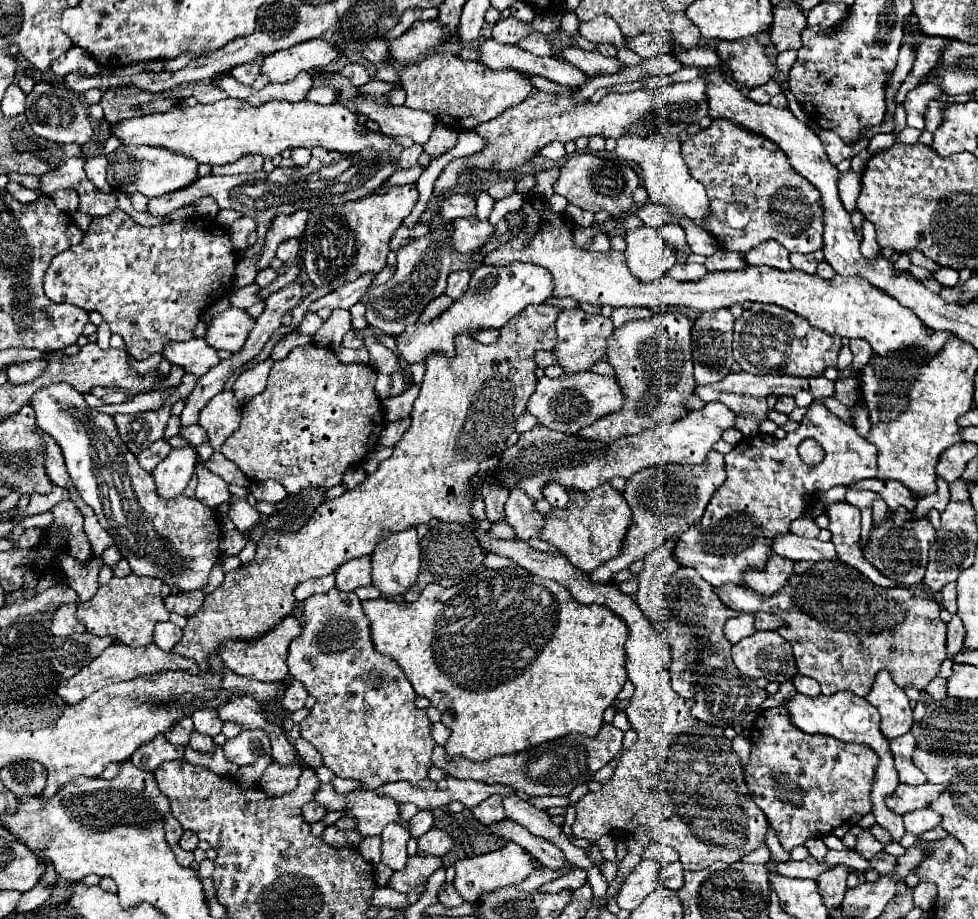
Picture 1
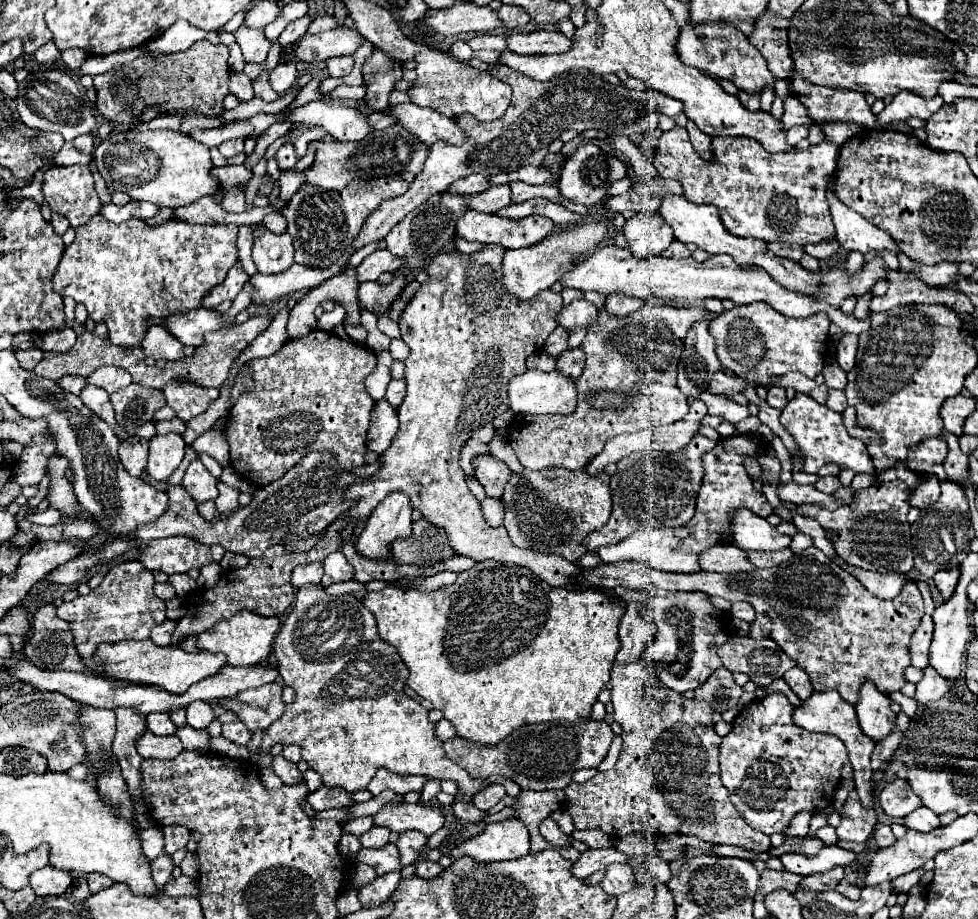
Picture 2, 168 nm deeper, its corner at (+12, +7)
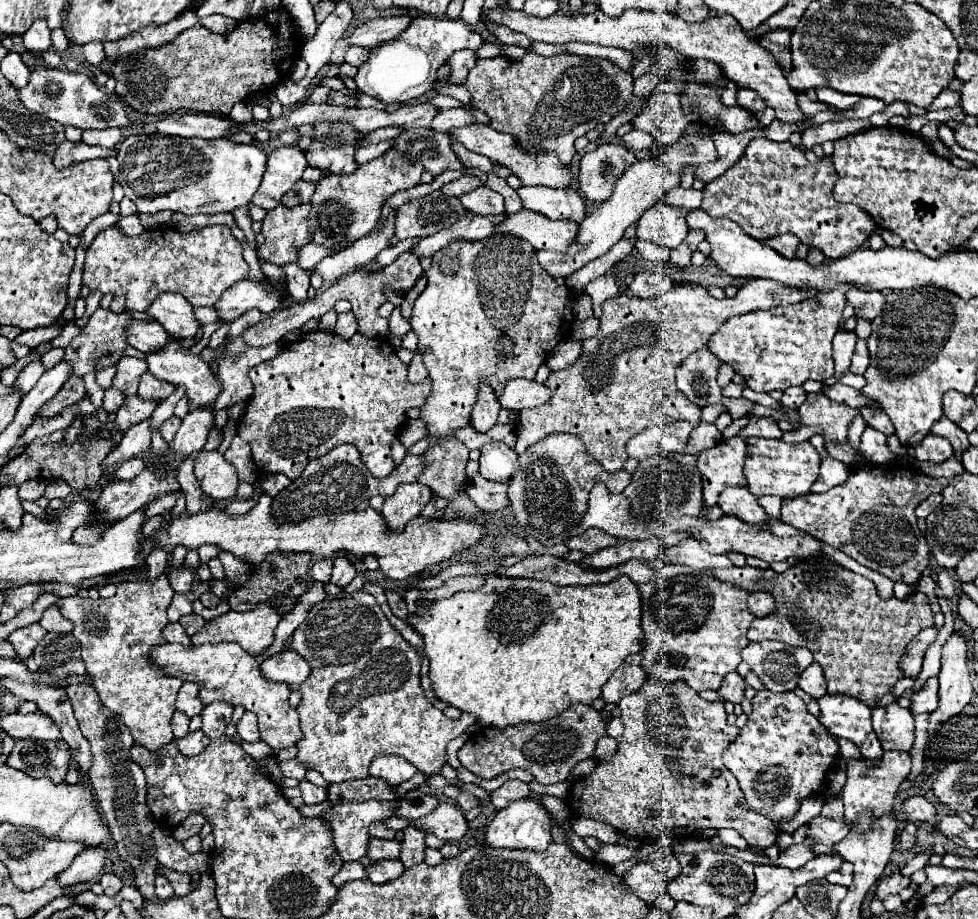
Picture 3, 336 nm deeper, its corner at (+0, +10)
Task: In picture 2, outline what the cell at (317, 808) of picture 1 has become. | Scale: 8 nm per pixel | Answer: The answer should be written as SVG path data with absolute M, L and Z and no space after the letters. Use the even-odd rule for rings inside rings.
M321 786L317 792L311 792L307 796L307 804L313 810L329 810L329 808L341 808L341 806L351 806L351 792L341 790L341 788L327 788Z

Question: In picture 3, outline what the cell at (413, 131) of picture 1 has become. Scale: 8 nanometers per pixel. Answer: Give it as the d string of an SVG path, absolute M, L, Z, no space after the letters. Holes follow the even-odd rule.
M469 125L469 127L461 127L461 129L451 129L451 133L455 133L455 137L473 153L485 155L491 159L491 163L499 163L503 167L507 167L513 175L517 175L521 179L521 183L527 185L545 185L545 187L569 187L571 183L571 171L567 165L563 165L557 157L557 153L527 153L521 151L521 147L517 147L517 143L513 143L511 135L505 133L497 133L493 127L489 125Z

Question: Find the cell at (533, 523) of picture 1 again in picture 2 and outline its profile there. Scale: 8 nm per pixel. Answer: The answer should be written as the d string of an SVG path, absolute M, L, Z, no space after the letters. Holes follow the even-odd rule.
M481 456L473 462L473 466L475 466L475 476L483 484L487 496L501 498L501 494L505 492L505 484L509 482L509 476L513 476L507 464L493 456Z

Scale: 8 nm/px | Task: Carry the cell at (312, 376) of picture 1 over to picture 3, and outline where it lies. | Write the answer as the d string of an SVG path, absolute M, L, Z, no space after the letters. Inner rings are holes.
M311 331L301 341L283 347L277 357L255 365L249 377L255 393L237 423L237 435L251 445L259 473L283 473L289 479L297 479L313 459L319 459L341 443L351 443L359 449L363 465L375 479L387 477L393 471L391 443L403 429L407 411L421 407L431 391L429 377L417 385L407 381L407 365L397 357L387 337L369 339L361 333L343 339L335 333Z

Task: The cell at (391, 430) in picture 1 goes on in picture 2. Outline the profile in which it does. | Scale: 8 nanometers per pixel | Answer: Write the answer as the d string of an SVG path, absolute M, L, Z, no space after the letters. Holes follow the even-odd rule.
M391 380L385 396L387 396L387 402L397 410L403 402L403 396L405 396L405 382L403 380Z

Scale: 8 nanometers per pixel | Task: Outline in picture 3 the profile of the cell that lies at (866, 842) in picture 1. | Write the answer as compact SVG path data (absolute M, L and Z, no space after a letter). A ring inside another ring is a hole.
M885 751L885 757L879 759L875 767L867 763L867 759L855 759L847 763L847 781L843 785L841 799L845 803L845 821L849 825L855 823L855 815L871 809L875 817L887 813L893 809L893 799L897 793L897 787L903 783L903 779L911 771L911 755L909 753L899 753L899 751Z

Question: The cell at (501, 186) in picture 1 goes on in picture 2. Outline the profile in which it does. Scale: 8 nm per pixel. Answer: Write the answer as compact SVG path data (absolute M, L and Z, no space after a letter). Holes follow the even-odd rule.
M473 174L473 176L467 176L451 184L451 190L453 194L475 194L475 192L485 192L489 186L491 184L485 174Z

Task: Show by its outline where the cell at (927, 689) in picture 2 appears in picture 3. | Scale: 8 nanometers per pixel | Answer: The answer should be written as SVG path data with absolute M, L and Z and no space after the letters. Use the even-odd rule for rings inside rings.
M931 677L923 683L923 687L913 693L911 697L911 715L919 715L919 713L931 713L937 709L937 689L939 689L939 681L937 677Z

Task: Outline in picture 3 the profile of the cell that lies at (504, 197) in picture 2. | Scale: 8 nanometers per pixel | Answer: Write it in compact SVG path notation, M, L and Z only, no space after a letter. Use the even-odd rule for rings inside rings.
M519 187L517 193L525 209L543 213L549 219L569 219L573 223L585 219L585 199L573 189Z

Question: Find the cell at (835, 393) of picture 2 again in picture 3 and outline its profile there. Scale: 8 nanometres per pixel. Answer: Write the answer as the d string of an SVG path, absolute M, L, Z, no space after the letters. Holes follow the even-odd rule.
M861 409L861 415L863 415L863 419L869 427L873 427L873 429L885 433L885 435L893 435L893 423L885 413L877 411L877 415L875 415L873 409Z

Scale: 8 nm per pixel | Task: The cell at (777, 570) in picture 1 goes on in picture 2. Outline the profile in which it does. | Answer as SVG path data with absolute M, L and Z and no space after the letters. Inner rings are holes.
M735 544L729 546L713 546L709 550L703 550L699 556L701 570L705 572L723 572L723 574L733 574L733 572L749 572L755 566L751 564L747 550L741 550Z

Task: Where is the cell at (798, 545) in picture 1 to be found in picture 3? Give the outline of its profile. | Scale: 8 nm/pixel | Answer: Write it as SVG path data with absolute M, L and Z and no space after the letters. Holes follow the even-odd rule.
M727 487L719 495L717 505L723 509L723 513L737 515L739 519L751 525L763 525L767 517L763 507L759 507L757 497L751 495L745 487Z

